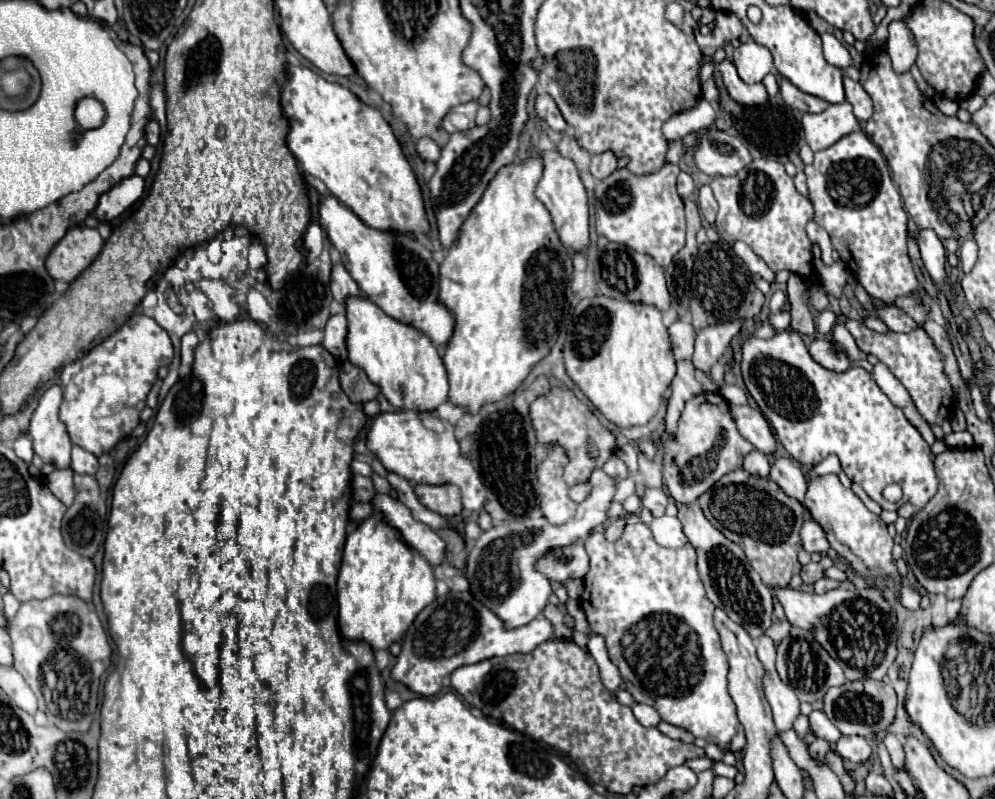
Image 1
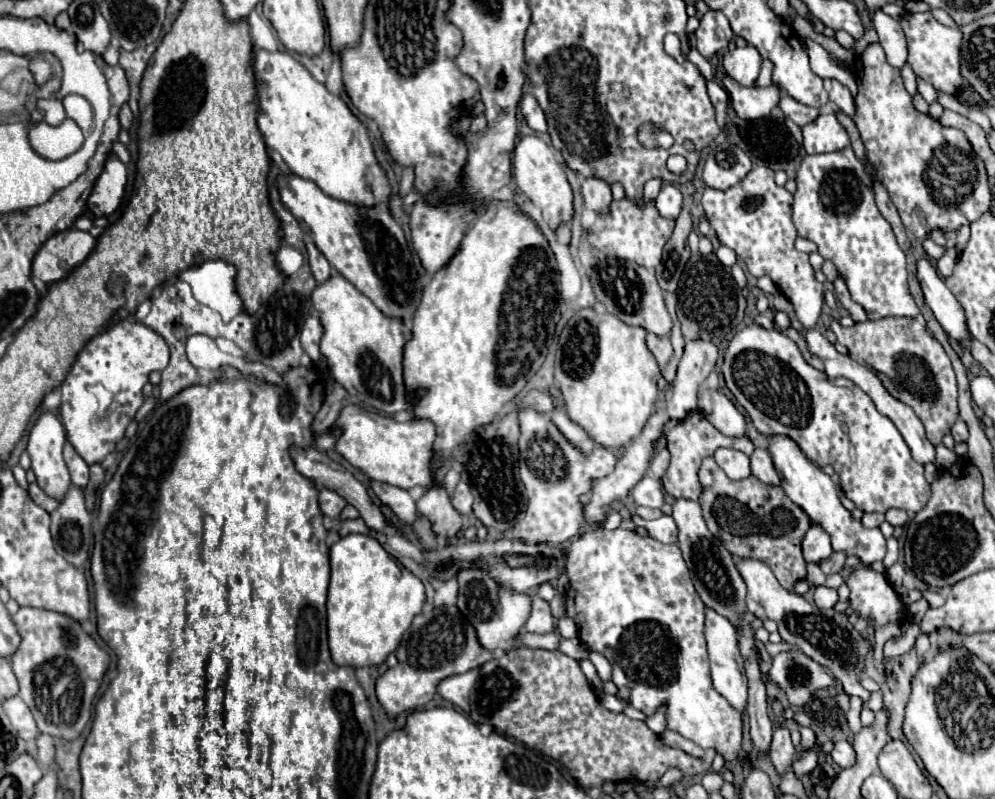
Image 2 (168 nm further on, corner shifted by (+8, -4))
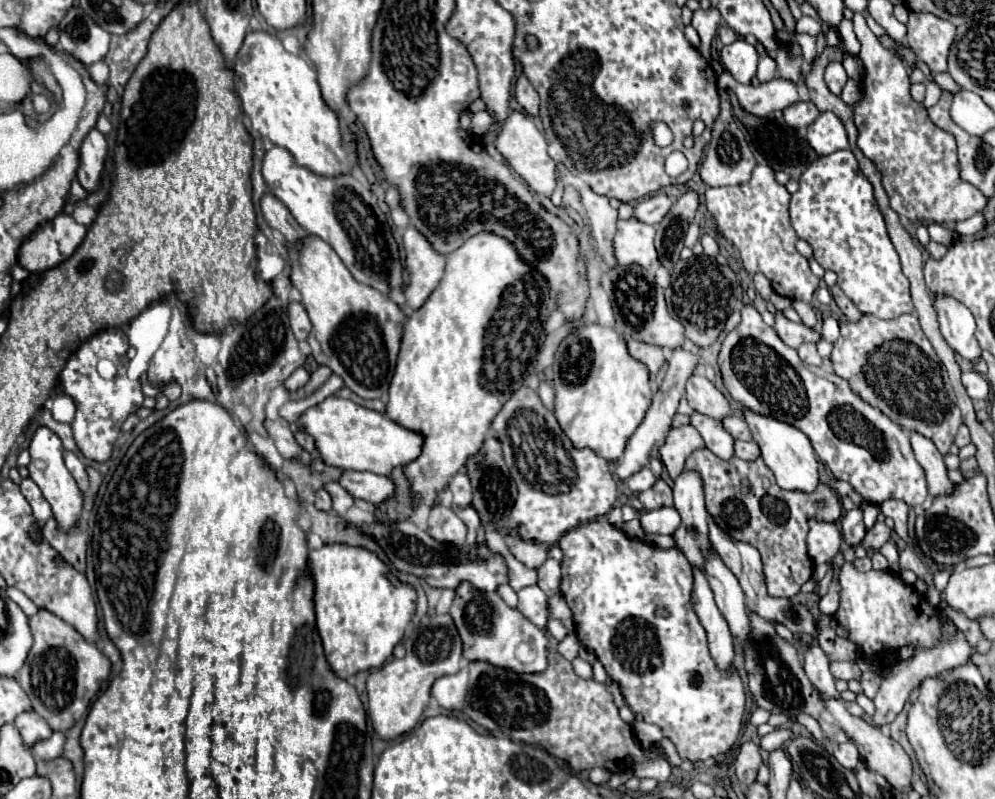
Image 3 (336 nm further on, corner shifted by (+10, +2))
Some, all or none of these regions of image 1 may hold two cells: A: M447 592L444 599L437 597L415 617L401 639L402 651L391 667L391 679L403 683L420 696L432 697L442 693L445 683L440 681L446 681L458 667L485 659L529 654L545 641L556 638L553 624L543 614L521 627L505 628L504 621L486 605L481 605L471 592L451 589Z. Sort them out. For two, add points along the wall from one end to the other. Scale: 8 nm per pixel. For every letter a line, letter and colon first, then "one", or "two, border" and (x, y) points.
A: one

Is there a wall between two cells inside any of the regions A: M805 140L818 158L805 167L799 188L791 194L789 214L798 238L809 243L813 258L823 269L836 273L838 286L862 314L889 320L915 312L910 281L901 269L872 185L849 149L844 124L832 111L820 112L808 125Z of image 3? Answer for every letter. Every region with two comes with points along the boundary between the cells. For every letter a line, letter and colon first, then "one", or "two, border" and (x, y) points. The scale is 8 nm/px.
A: two, border (848, 148), (834, 150), (828, 154), (818, 156)

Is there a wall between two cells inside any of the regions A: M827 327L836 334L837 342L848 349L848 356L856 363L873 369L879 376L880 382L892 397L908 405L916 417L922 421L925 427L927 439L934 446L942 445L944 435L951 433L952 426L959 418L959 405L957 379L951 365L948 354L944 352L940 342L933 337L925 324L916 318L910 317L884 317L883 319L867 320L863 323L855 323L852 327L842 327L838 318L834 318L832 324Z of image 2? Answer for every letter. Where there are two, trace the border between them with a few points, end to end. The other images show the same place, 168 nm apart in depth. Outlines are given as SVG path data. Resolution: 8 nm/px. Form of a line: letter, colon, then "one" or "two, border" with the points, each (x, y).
A: one

